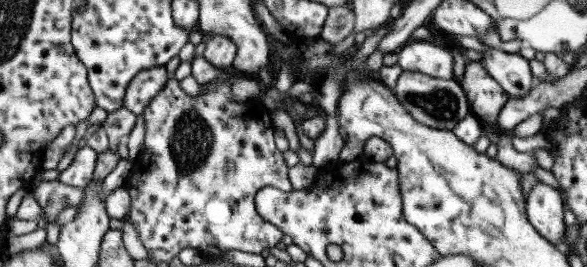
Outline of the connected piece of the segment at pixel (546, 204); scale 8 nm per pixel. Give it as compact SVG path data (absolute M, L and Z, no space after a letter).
M537 182L525 197L526 219L547 242L557 244L562 240L566 225L559 191Z

